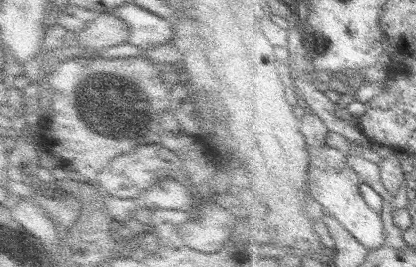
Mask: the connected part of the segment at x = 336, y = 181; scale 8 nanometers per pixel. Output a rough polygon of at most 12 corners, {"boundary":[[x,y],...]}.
{"boundary":[[309,146],[310,191],[368,249],[383,214],[365,201],[349,155]]}

